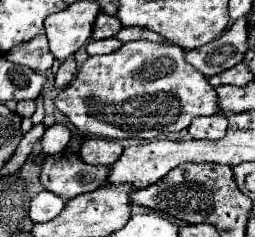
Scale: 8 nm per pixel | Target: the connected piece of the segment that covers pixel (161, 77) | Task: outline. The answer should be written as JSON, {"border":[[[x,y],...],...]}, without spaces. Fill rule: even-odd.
{"border":[[[149,40],[127,42],[107,56],[89,56],[75,80],[55,96],[55,106],[89,136],[157,140],[167,132],[181,132],[195,116],[219,112],[213,86],[183,56],[179,46]]]}

